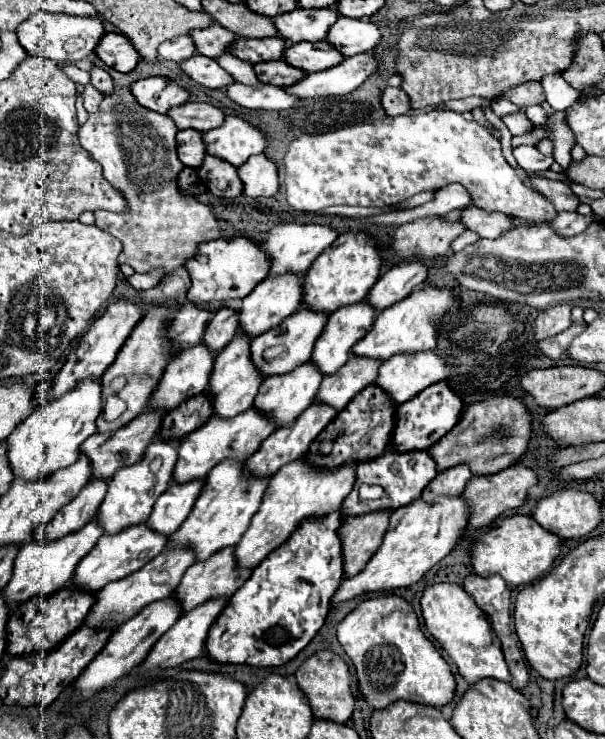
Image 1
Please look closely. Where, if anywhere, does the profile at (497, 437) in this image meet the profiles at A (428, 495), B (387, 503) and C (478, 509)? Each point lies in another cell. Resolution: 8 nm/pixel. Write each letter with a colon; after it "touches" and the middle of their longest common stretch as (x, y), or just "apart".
A: touches (458, 465)
B: touches (433, 460)
C: touches (494, 473)

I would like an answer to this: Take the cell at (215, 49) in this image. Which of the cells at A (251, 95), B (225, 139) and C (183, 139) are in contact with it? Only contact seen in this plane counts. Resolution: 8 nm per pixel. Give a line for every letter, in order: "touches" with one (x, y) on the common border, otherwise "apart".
A: apart
B: apart
C: apart

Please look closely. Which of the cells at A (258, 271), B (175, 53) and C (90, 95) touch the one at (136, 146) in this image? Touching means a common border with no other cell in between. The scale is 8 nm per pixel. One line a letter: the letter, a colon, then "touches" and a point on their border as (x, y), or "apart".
A: touches (197, 246)
B: apart
C: touches (98, 107)

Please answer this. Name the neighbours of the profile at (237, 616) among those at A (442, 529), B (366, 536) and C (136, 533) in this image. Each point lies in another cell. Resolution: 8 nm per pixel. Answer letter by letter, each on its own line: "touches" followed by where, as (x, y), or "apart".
A: touches (334, 593)
B: touches (341, 548)
C: apart

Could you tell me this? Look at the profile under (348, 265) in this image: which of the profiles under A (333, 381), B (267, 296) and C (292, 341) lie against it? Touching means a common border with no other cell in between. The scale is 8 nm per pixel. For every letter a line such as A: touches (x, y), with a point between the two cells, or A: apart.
A: apart
B: touches (301, 292)
C: touches (315, 312)

